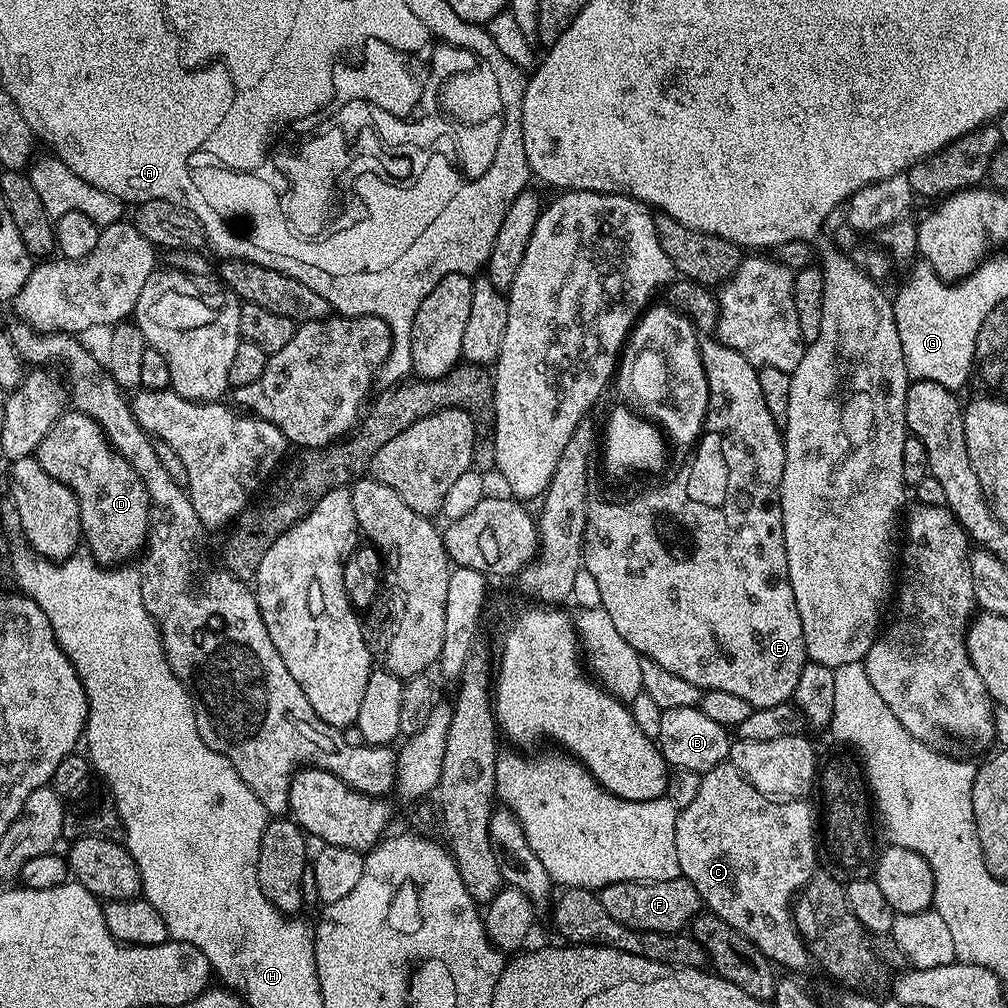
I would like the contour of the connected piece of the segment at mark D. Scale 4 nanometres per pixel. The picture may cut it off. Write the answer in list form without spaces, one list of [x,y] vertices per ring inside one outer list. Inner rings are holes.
[[[75,410],[65,411],[63,416],[50,426],[46,438],[37,446],[34,453],[36,461],[50,474],[50,478],[58,478],[74,495],[80,507],[80,530],[86,541],[87,551],[100,564],[105,566],[120,566],[131,556],[139,557],[148,539],[148,517],[150,505],[148,502],[148,491],[142,482],[142,478],[117,454],[115,448],[108,443],[104,431],[84,412]]]

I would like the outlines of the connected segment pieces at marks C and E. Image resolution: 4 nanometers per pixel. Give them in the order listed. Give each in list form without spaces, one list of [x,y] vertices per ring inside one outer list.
[[[725,762],[714,766],[714,770],[701,775],[698,794],[695,796],[694,802],[690,802],[690,806],[679,809],[676,818],[676,849],[678,850],[680,876],[685,880],[689,880],[694,886],[694,890],[698,890],[703,907],[707,911],[713,912],[718,918],[725,920],[730,926],[734,926],[734,930],[738,930],[750,942],[754,942],[754,946],[758,946],[758,950],[762,950],[762,954],[766,954],[773,965],[779,966],[781,969],[783,969],[782,967],[793,968],[796,972],[802,971],[807,964],[810,964],[810,957],[808,955],[808,945],[805,944],[800,937],[799,930],[796,929],[794,897],[817,871],[816,836],[818,840],[818,824],[817,821],[816,824],[812,821],[811,806],[804,803],[808,802],[803,799],[786,800],[763,796],[758,790],[754,790],[754,786],[750,786],[750,782],[746,782],[746,778],[732,763]]]
[[[715,338],[700,340],[700,357],[708,383],[708,412],[704,416],[704,426],[699,433],[700,441],[696,444],[692,461],[669,482],[668,496],[640,496],[637,500],[624,501],[589,499],[582,567],[590,570],[596,579],[600,607],[606,610],[606,614],[610,614],[618,634],[622,634],[622,638],[626,638],[626,642],[630,642],[630,646],[634,646],[641,657],[648,659],[649,656],[662,671],[693,684],[699,690],[726,690],[726,694],[738,694],[738,698],[746,698],[753,709],[759,710],[789,703],[806,663],[802,618],[798,618],[798,606],[794,602],[794,590],[790,586],[782,526],[780,479],[784,469],[784,437],[781,425],[770,414],[770,410],[766,410],[766,398],[762,398],[762,386],[758,386],[758,369],[755,364],[742,358],[738,350]]]

